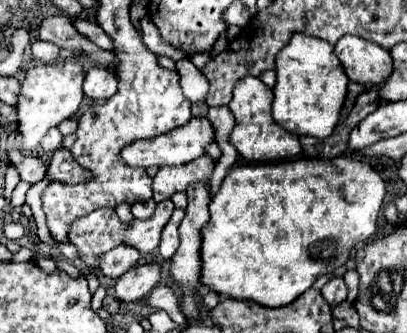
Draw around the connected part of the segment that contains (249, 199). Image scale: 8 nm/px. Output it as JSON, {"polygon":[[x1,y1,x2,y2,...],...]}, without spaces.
{"polygon":[[335,157,329,161,317,161,317,159,297,159,297,161,281,161,281,163,261,163,261,165,239,165,233,167,227,177,223,179,219,191,213,195,209,211,211,211,211,221,201,229,201,283,225,297,231,299,241,299,241,301,251,301,255,305,261,307,285,307,289,303,293,303,299,295,303,295,307,289,311,289,311,285,327,273,333,273,337,267,343,267,349,259,351,249,365,241,369,235,375,233,377,229,377,217,383,205,383,197,385,197,387,189,383,179,379,177,379,173,361,159,353,159,353,157]]}

